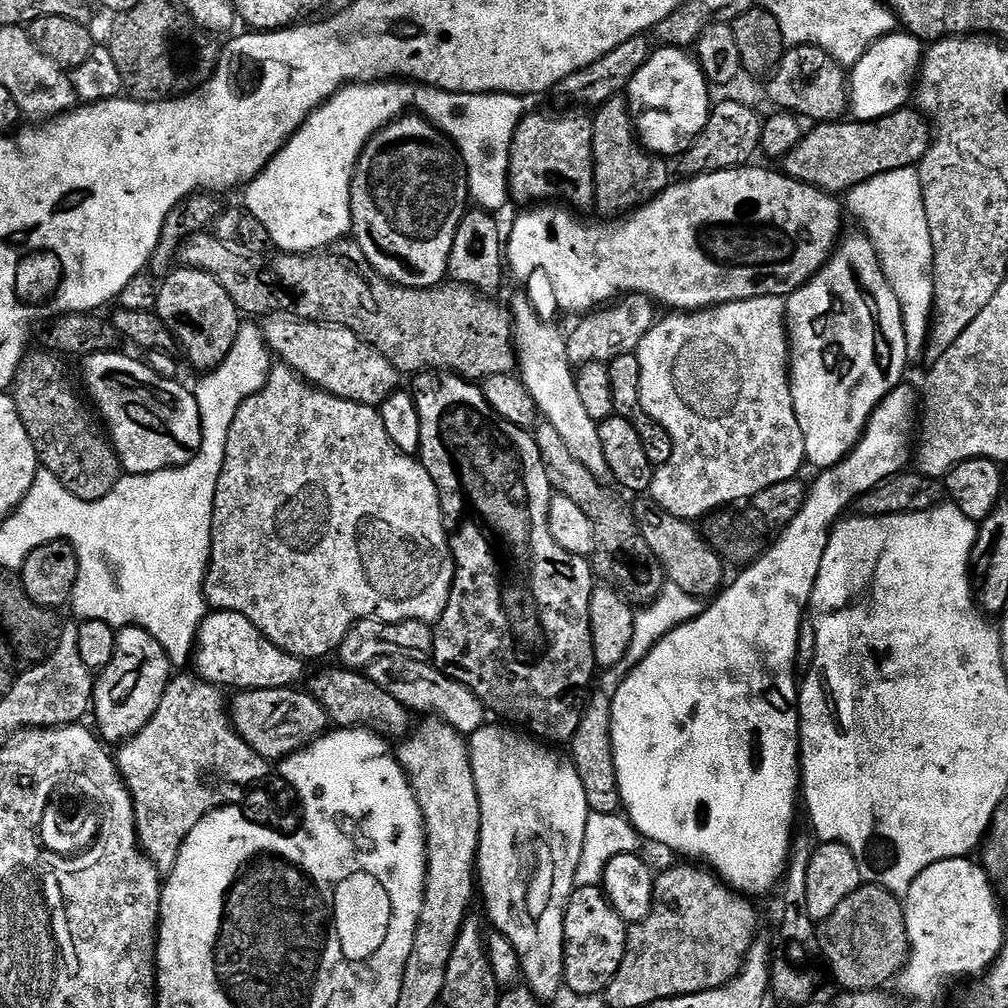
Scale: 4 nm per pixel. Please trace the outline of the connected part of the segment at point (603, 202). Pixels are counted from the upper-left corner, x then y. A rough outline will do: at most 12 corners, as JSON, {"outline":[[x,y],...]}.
{"outline":[[627,99],[592,116],[596,208],[616,218],[668,189]]}

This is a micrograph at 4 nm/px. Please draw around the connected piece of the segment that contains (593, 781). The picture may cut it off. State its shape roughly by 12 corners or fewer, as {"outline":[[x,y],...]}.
{"outline":[[593,695],[570,745],[589,809],[619,813],[612,701]]}

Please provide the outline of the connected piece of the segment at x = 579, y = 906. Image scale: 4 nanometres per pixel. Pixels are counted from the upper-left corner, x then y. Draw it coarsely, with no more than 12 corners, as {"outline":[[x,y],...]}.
{"outline":[[603,887],[573,892],[564,986],[596,996],[618,974],[629,925]]}

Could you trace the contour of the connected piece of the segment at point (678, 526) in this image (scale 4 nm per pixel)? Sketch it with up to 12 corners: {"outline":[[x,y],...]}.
{"outline":[[650,498],[636,525],[667,583],[715,597],[726,564],[695,523]]}

